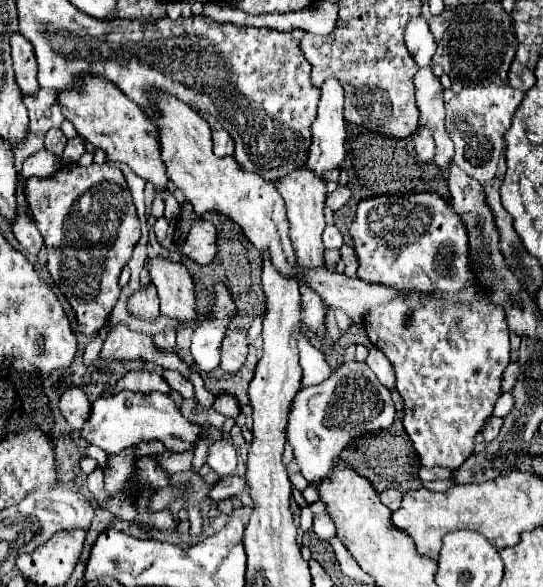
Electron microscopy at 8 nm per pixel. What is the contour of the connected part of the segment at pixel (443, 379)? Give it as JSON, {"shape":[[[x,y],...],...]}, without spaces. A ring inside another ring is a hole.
{"shape":[[[362,131],[360,133],[362,137],[348,143],[346,141],[346,159],[342,163],[340,169],[346,169],[348,175],[350,175],[350,181],[348,181],[348,189],[382,189],[382,195],[380,197],[370,197],[370,199],[364,199],[360,201],[358,205],[358,211],[356,211],[356,219],[350,227],[350,235],[354,239],[354,249],[356,249],[356,255],[358,255],[358,261],[360,261],[360,267],[358,267],[358,277],[368,281],[368,283],[384,283],[384,285],[392,285],[396,289],[402,289],[402,291],[410,291],[410,289],[418,289],[418,291],[434,291],[428,301],[426,301],[420,308],[412,312],[412,316],[408,315],[408,308],[406,303],[402,299],[397,299],[388,304],[377,305],[376,308],[371,309],[364,319],[364,327],[366,327],[366,333],[370,337],[370,341],[388,357],[388,361],[392,363],[394,371],[396,371],[396,389],[400,391],[402,399],[404,399],[404,429],[406,433],[410,435],[412,443],[414,443],[414,449],[418,451],[420,455],[420,463],[424,467],[434,467],[434,465],[442,465],[442,467],[460,467],[466,457],[472,453],[474,449],[474,435],[478,431],[482,431],[486,419],[492,415],[492,407],[496,403],[496,399],[500,397],[500,377],[504,373],[504,369],[508,367],[510,363],[510,341],[508,341],[508,327],[506,327],[506,321],[504,321],[504,311],[502,309],[496,309],[496,305],[484,305],[484,301],[480,301],[480,305],[470,305],[470,307],[464,307],[464,299],[468,299],[468,293],[464,293],[464,285],[468,285],[468,241],[466,241],[466,229],[464,225],[460,225],[460,219],[456,217],[456,211],[438,195],[434,193],[400,193],[402,189],[406,187],[400,187],[398,185],[398,175],[406,175],[406,165],[422,165],[422,161],[416,161],[416,153],[410,145],[406,145],[404,139],[396,139],[396,137],[384,137],[384,135],[376,135],[372,131]],[[356,149],[356,155],[352,153],[352,157],[348,155],[348,151]]]}

